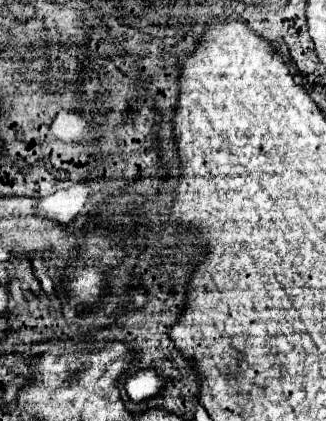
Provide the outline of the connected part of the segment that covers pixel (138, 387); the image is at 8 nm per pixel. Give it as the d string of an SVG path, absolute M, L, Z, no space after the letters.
M144 369L128 377L126 381L126 393L132 401L142 401L148 397L154 397L164 387L164 379L156 375L152 369Z

